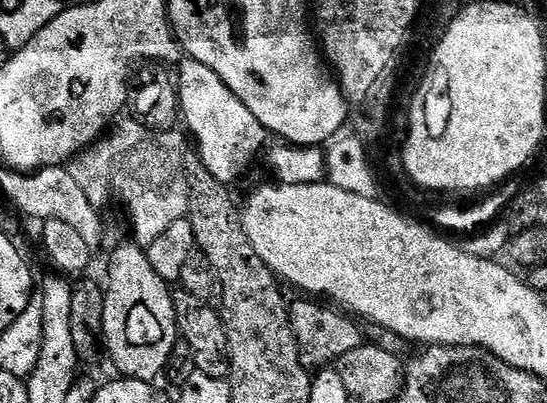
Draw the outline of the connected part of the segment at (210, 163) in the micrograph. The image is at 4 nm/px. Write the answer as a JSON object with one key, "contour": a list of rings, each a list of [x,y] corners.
{"contour":[[[184,60],[177,74],[179,113],[186,133],[195,137],[194,149],[205,164],[209,176],[224,184],[232,184],[251,166],[251,161],[263,150],[269,139],[263,127],[249,108],[237,98],[214,71],[199,62]]]}

